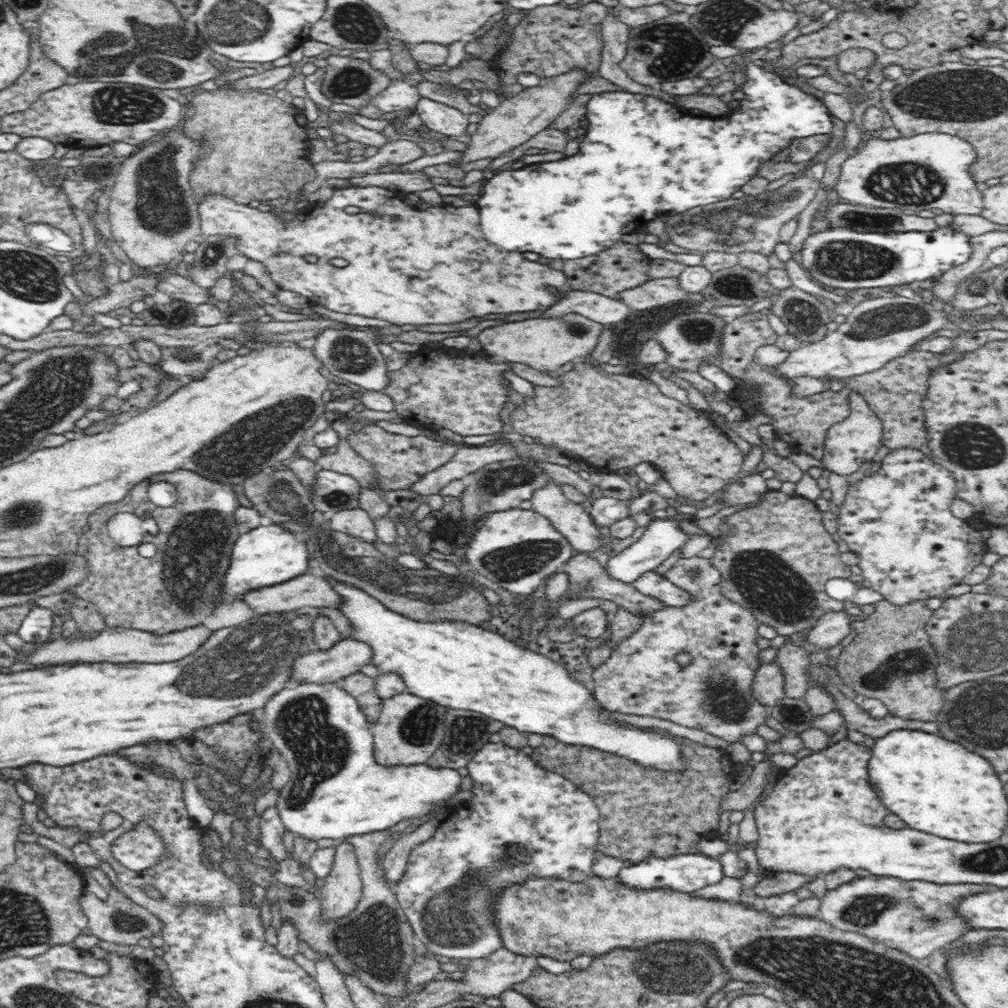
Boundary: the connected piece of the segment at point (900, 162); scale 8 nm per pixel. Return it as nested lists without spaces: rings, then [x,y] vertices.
[[[942,132],[918,134],[912,137],[900,137],[897,140],[881,140],[875,134],[866,139],[866,146],[852,158],[847,158],[842,166],[840,182],[836,186],[838,194],[854,204],[876,206],[876,208],[898,208],[906,214],[922,210],[948,212],[948,214],[980,215],[983,210],[983,192],[976,187],[976,180],[969,172],[972,163],[976,162],[978,152],[968,141]]]

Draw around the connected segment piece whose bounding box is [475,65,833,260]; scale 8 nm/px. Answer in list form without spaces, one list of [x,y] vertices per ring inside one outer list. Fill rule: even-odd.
[[[758,66],[747,68],[746,80],[740,86],[744,93],[744,98],[739,101],[736,108],[730,110],[728,118],[700,118],[700,116],[690,116],[676,104],[670,104],[658,97],[643,95],[641,93],[630,93],[629,91],[601,92],[592,95],[586,106],[589,126],[583,132],[583,139],[579,141],[580,151],[566,160],[547,161],[529,164],[521,169],[509,169],[507,171],[496,171],[494,176],[485,180],[483,184],[484,194],[475,198],[477,208],[480,213],[480,226],[486,238],[504,250],[516,250],[516,252],[536,252],[544,258],[552,260],[574,260],[586,256],[595,255],[603,250],[610,249],[611,246],[620,241],[624,234],[632,234],[640,225],[646,225],[656,216],[664,213],[676,212],[683,213],[694,207],[706,206],[712,203],[719,203],[732,199],[732,194],[741,188],[751,179],[758,175],[760,164],[767,160],[772,160],[776,154],[790,148],[794,140],[808,138],[815,135],[832,134],[833,125],[830,119],[831,114],[828,107],[821,98],[802,91],[799,87],[785,84],[781,77],[775,73],[762,71]]]

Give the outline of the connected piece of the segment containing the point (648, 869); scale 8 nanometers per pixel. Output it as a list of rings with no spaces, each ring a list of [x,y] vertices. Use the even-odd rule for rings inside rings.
[[[681,854],[668,858],[650,856],[638,864],[623,867],[618,874],[618,880],[626,886],[636,888],[671,888],[680,892],[695,893],[697,890],[718,884],[725,876],[722,863],[717,858],[696,854]]]

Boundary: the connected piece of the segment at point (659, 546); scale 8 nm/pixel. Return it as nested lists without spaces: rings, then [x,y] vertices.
[[[654,519],[638,542],[626,548],[624,552],[620,552],[620,554],[614,556],[614,558],[604,559],[606,573],[608,573],[610,577],[625,583],[634,582],[634,580],[640,578],[645,572],[656,570],[672,553],[676,550],[681,550],[689,538],[690,537],[680,529],[676,521]]]

